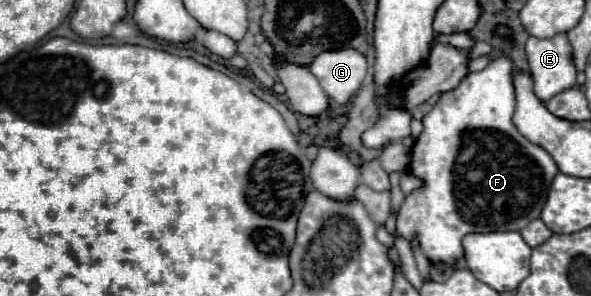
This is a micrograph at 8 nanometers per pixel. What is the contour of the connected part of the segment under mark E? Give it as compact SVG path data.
M565 33L551 39L529 37L527 45L529 71L535 81L535 95L543 101L575 85L575 65L571 57L571 45Z

